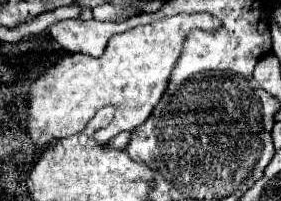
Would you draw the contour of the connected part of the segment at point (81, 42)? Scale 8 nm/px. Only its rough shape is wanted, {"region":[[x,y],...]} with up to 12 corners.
{"region":[[65,19],[49,27],[69,53],[99,57],[129,23]]}

